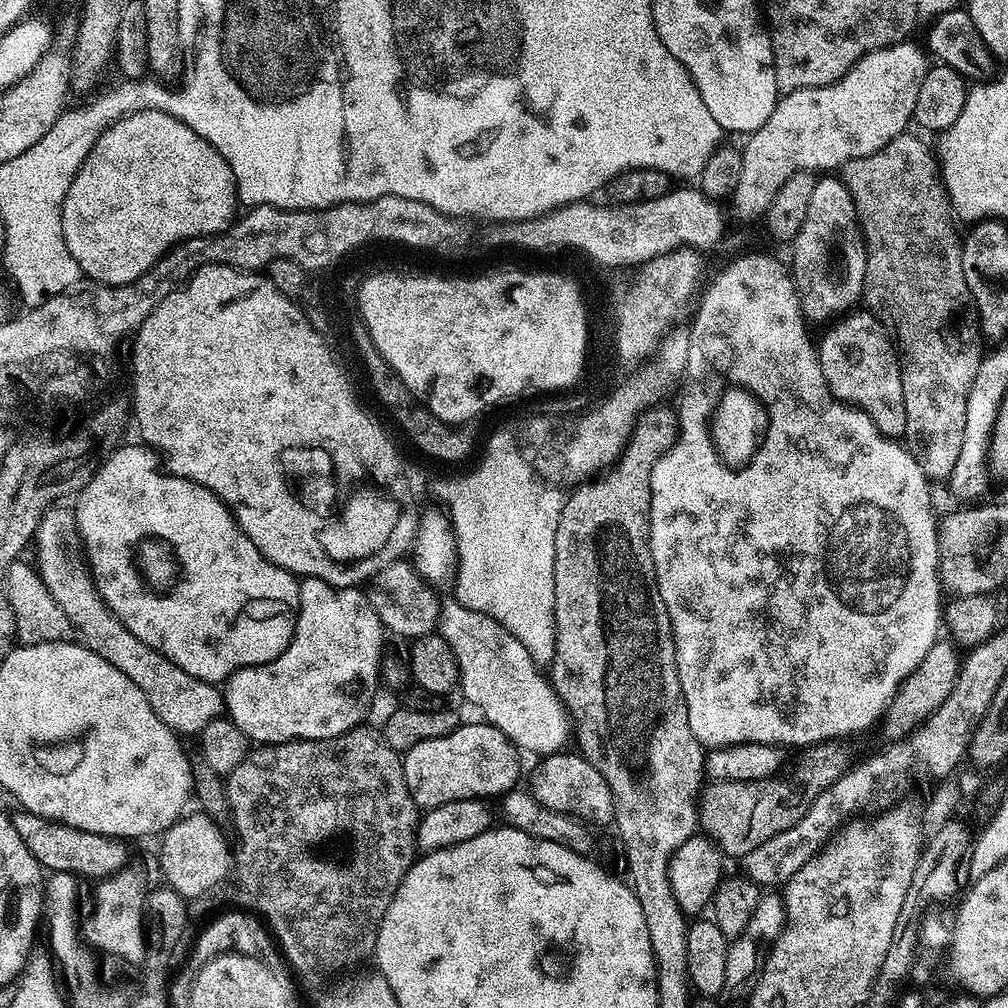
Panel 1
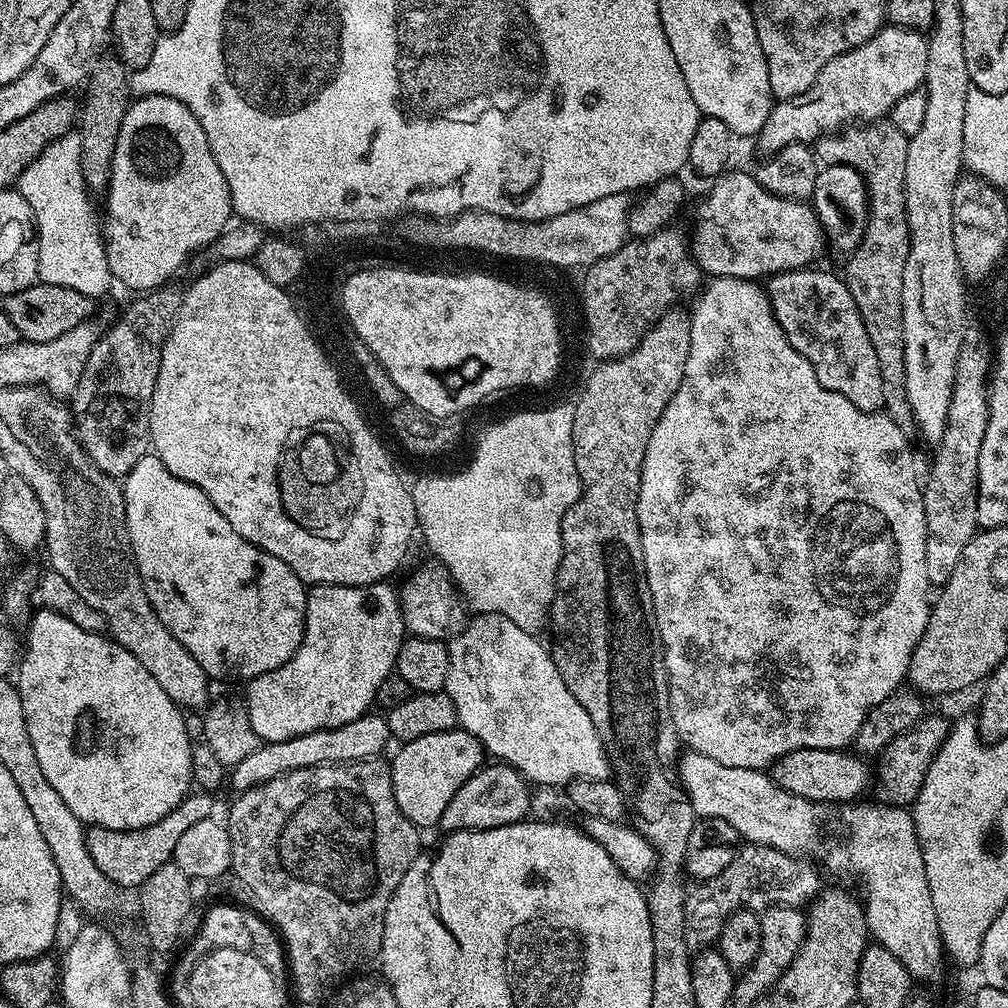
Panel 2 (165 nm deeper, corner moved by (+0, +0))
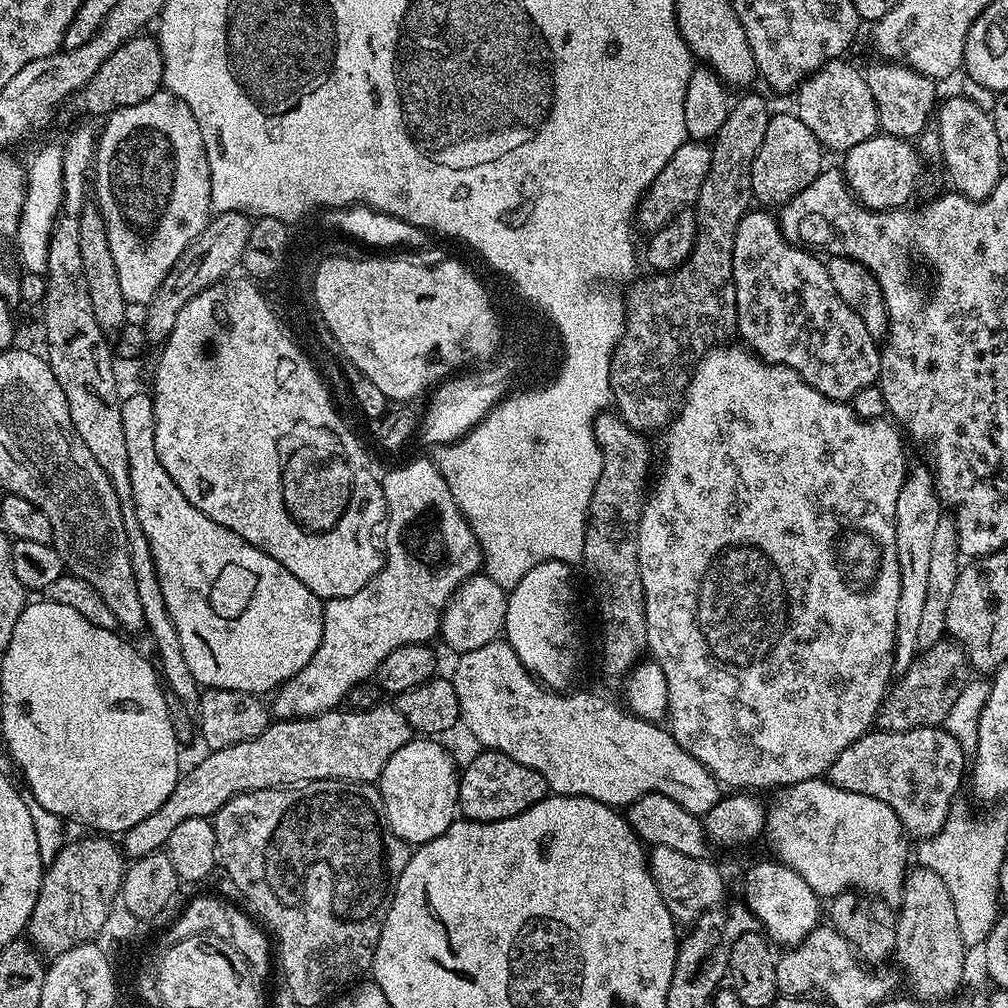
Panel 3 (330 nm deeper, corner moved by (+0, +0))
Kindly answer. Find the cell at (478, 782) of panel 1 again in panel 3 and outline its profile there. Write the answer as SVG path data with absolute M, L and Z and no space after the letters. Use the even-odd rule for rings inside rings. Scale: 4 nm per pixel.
M413 738L408 740L406 746L402 746L402 750L396 751L391 756L390 762L386 762L378 781L380 797L384 803L383 823L391 835L403 840L409 846L419 846L438 838L458 819L460 772L458 771L458 764L456 768L451 754L439 744L440 742L436 738Z

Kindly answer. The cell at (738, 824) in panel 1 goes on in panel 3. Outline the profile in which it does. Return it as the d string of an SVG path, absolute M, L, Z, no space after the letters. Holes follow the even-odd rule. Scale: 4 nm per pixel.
M950 638L940 640L934 646L918 652L909 668L899 673L887 697L880 703L874 721L875 727L882 732L905 732L943 725L958 694L962 694L969 682L969 664L966 651Z

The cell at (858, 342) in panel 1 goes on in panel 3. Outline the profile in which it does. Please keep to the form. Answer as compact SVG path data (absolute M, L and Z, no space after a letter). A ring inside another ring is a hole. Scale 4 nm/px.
M749 210L742 218L742 222L738 222L738 230L734 234L734 250L732 251L732 281L734 282L734 298L736 299L736 326L735 331L740 332L743 347L751 350L761 360L768 364L781 364L790 370L794 370L799 376L805 380L810 386L814 386L814 390L818 390L818 394L826 394L826 398L831 400L851 401L851 396L859 394L863 388L868 388L877 383L880 378L880 348L878 347L877 337L870 334L870 330L866 330L862 318L858 318L858 314L854 314L854 310L850 310L850 306L846 306L846 302L842 302L842 298L838 298L838 290L834 290L834 282L830 282L830 274L828 273L827 263L819 255L813 254L811 251L805 250L803 247L791 244L790 241L782 234L777 217L772 216L771 211L760 210L764 212L756 212L757 210Z

